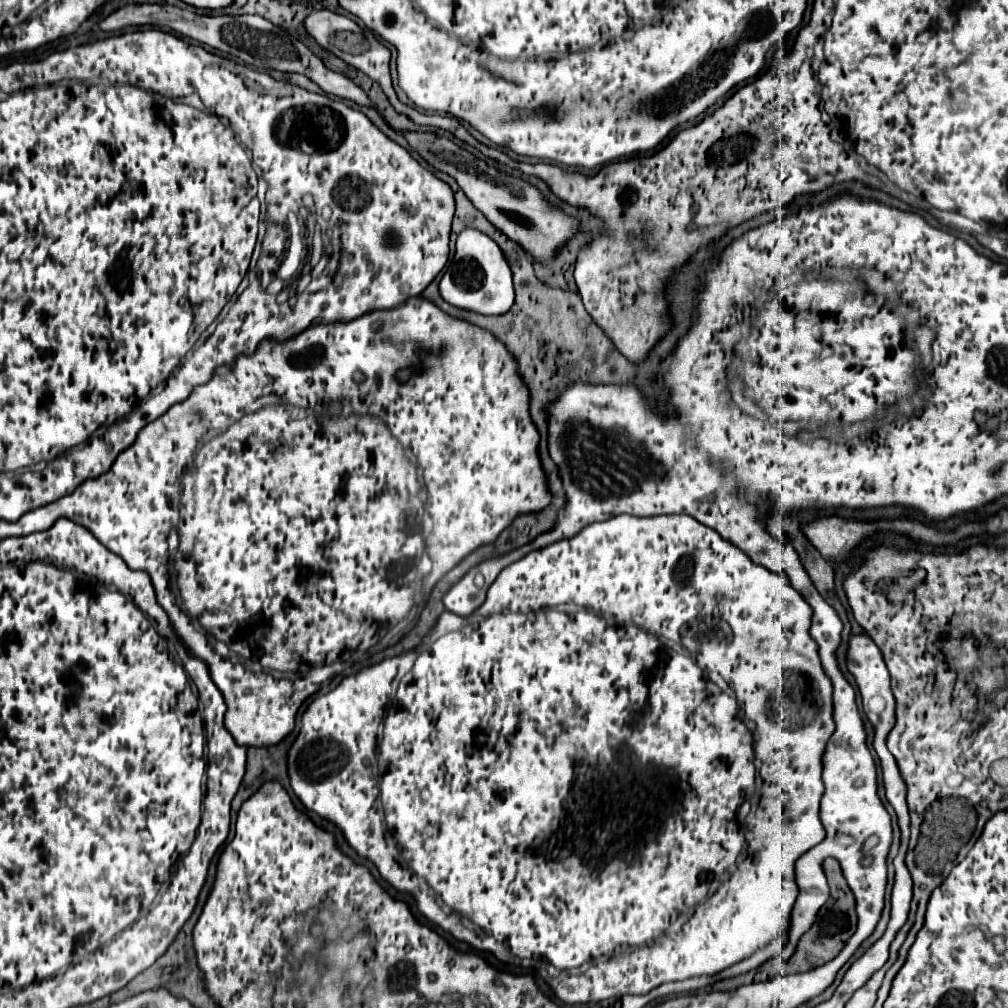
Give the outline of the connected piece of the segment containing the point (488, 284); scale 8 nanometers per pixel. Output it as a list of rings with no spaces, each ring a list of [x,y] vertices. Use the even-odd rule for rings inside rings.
[[[465,229],[457,239],[457,251],[441,277],[441,297],[459,307],[477,311],[481,315],[503,315],[511,309],[515,293],[511,281],[511,269],[499,249],[499,245],[477,229]]]

